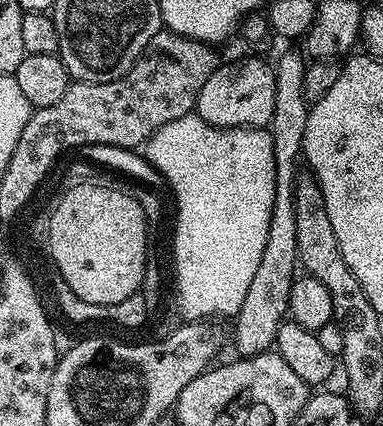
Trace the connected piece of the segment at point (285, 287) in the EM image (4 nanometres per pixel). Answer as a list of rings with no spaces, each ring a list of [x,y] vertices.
[[[283,54],[276,62],[273,62],[276,99],[273,103],[272,118],[269,123],[273,160],[275,161],[273,212],[269,220],[269,232],[265,236],[265,252],[261,252],[261,261],[257,263],[257,272],[253,272],[253,280],[245,292],[245,300],[241,300],[241,308],[233,318],[235,346],[239,349],[238,353],[245,358],[251,358],[254,354],[266,354],[274,347],[277,332],[285,321],[291,284],[297,277],[297,267],[299,266],[297,216],[293,208],[293,192],[297,173],[295,165],[301,162],[309,109],[307,97],[303,92],[308,63],[305,61],[304,55],[299,54]]]

